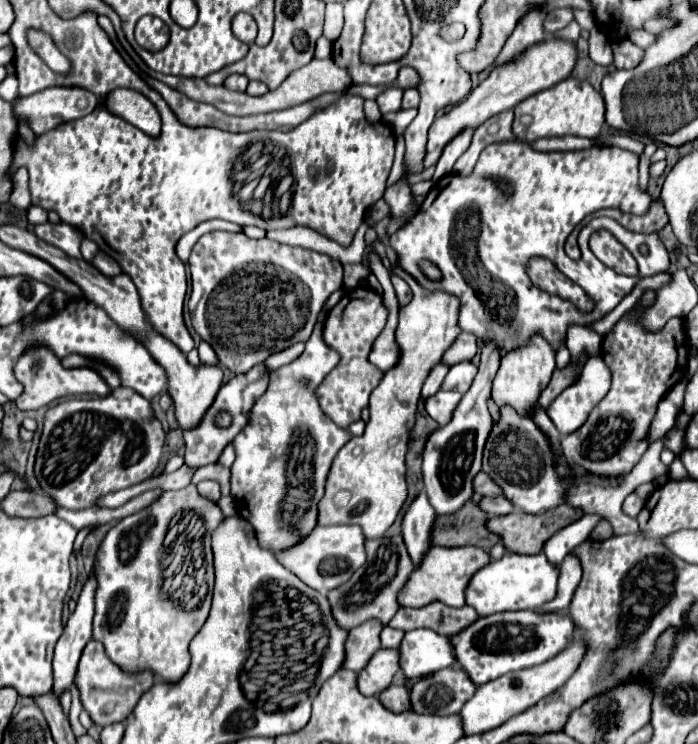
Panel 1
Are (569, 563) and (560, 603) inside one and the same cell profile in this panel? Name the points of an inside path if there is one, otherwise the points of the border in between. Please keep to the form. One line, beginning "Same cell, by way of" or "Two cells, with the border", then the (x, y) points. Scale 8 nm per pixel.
Same cell, by way of (569, 583)

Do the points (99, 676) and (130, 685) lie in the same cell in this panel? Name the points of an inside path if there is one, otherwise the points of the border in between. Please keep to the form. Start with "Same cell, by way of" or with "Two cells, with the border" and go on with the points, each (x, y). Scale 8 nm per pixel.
Same cell, by way of (115, 679)

